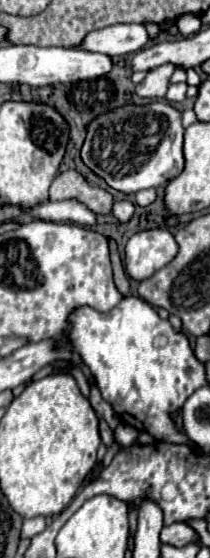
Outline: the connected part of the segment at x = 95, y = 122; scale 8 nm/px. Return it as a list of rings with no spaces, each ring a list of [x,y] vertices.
[[[161,100],[145,106],[125,104],[107,110],[89,122],[81,146],[81,160],[91,172],[103,178],[109,188],[123,194],[167,186],[167,182],[177,178],[185,166],[181,112]]]

